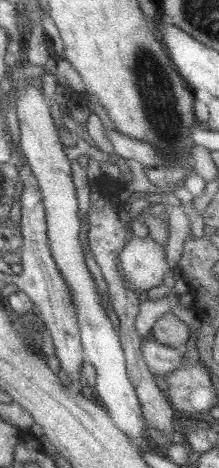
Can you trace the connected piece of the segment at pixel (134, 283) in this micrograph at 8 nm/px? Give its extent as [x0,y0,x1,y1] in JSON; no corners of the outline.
[117,235,172,291]

